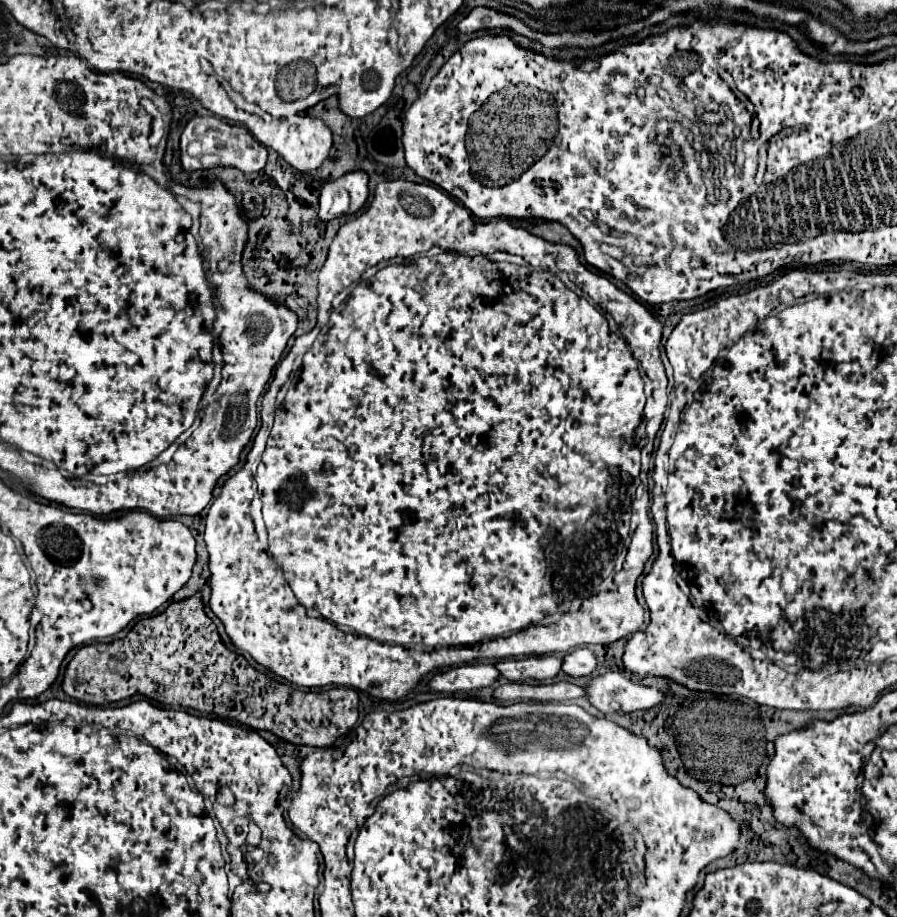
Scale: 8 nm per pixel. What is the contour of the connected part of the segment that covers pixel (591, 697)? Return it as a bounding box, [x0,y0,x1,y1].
[584,672,664,714]

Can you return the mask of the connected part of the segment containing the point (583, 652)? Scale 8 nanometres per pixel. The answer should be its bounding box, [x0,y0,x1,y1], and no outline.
[562,648,596,676]

